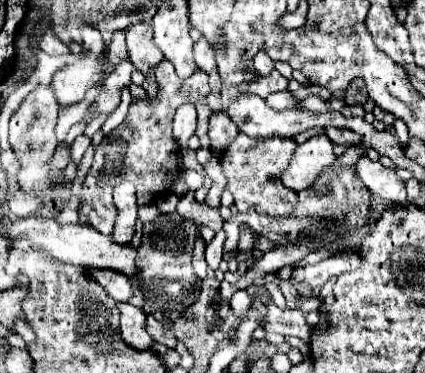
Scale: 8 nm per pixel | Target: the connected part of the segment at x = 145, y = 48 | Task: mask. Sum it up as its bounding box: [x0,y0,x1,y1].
[126,23,164,77]

